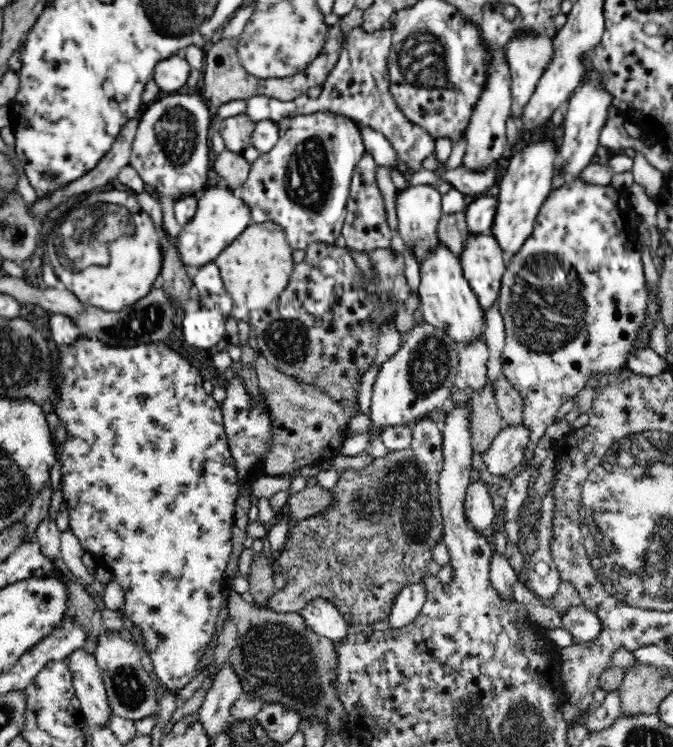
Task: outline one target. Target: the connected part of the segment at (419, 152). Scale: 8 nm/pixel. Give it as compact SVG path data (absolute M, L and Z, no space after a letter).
M358 26L344 38L338 63L321 85L322 90L318 97L309 100L305 96L299 96L291 101L281 101L267 96L252 96L246 100L245 114L254 122L270 119L278 123L282 118L304 116L304 114L308 116L312 112L329 110L360 121L362 125L381 133L389 141L389 145L397 152L399 160L407 166L405 179L415 180L417 172L422 169L422 160L434 156L437 140L424 131L424 128L409 121L390 93L388 54L391 41L391 30L384 28L368 33Z

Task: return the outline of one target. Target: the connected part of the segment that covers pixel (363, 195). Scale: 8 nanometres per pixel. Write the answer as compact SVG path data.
M364 152L364 156L358 161L352 175L350 194L346 205L347 215L341 230L341 234L346 240L346 248L366 253L368 256L369 252L374 249L390 247L390 239L392 238L392 233L390 233L392 230L386 217L384 198L376 183L377 165L372 155L367 152Z

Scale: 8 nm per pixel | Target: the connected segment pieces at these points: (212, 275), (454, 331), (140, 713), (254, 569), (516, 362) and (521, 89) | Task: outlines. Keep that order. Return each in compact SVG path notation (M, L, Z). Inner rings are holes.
M209 262L194 270L192 280L192 288L198 292L201 298L201 306L206 309L218 310L226 315L233 313L232 297L224 287L220 269L215 262Z
M438 242L434 250L420 263L420 279L418 294L425 322L434 328L445 330L459 348L482 334L485 316L476 293L464 278L459 255Z
M104 630L98 636L98 642L92 653L102 671L111 713L133 721L152 717L159 704L159 685L152 675L141 647L132 640L116 635L116 632Z
M266 548L259 555L253 556L252 562L248 568L249 573L249 591L252 593L252 599L258 605L267 606L267 600L278 589L274 587L274 572L268 562L269 550Z
M579 178L566 180L566 182L557 189L552 189L547 198L544 199L539 210L532 234L528 240L524 241L520 252L514 254L510 260L505 274L502 278L501 289L499 290L498 310L500 315L504 317L504 330L506 331L505 345L501 352L502 374L509 380L512 386L520 393L523 400L523 424L530 431L529 441L524 450L524 463L521 472L511 481L512 485L506 496L506 516L504 527L507 533L507 544L517 545L520 540L519 526L517 518L520 508L528 497L528 488L531 479L532 468L529 465L534 455L537 442L541 439L544 431L550 424L554 423L556 414L560 407L574 398L575 395L589 384L589 380L594 375L605 375L614 372L622 366L626 365L628 353L631 351L633 340L637 332L644 326L647 311L647 288L643 262L641 259L640 244L638 242L638 234L633 217L633 208L626 192L622 192L617 188L598 184L586 184Z
M538 33L515 35L507 45L506 56L510 66L512 104L510 116L519 120L534 94L542 74L552 60L554 40Z

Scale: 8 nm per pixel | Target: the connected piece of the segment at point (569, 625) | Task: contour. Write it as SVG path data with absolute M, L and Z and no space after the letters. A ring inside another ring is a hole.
M582 604L570 607L562 616L562 624L574 640L579 638L583 642L596 640L602 630L600 618Z

